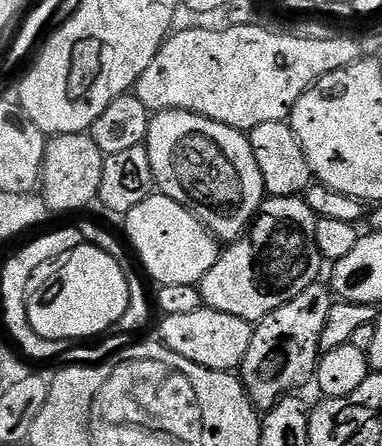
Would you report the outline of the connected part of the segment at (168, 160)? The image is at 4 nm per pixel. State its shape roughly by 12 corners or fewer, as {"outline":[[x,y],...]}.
{"outline":[[177,108],[144,146],[161,195],[219,242],[266,187],[243,129]]}

